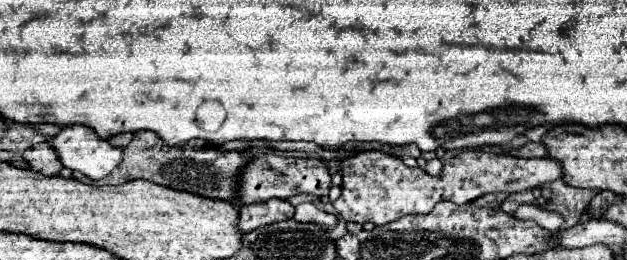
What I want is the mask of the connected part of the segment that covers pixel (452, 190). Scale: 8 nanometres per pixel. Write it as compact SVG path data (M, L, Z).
M361 151L355 153L347 159L341 161L341 175L343 175L343 183L341 183L341 197L333 203L339 217L343 221L355 221L355 223L375 223L375 225L385 225L391 221L397 221L403 215L409 213L431 213L433 207L439 201L451 201L455 205L465 205L475 201L481 195L487 193L519 193L525 189L533 189L533 187L543 187L555 179L561 177L561 169L557 161L547 159L517 159L517 157L507 157L507 155L495 155L495 153L485 153L485 151L461 151L459 155L455 155L451 161L443 163L443 169L437 177L427 175L423 169L419 167L407 167L399 157L383 153L383 151Z

